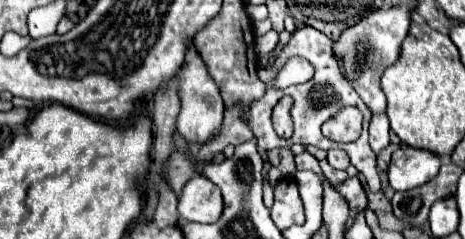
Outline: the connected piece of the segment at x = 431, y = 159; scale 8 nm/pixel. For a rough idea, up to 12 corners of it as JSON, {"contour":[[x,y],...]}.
{"contour":[[398,148],[388,180],[412,190],[432,180],[440,156],[422,148]]}

